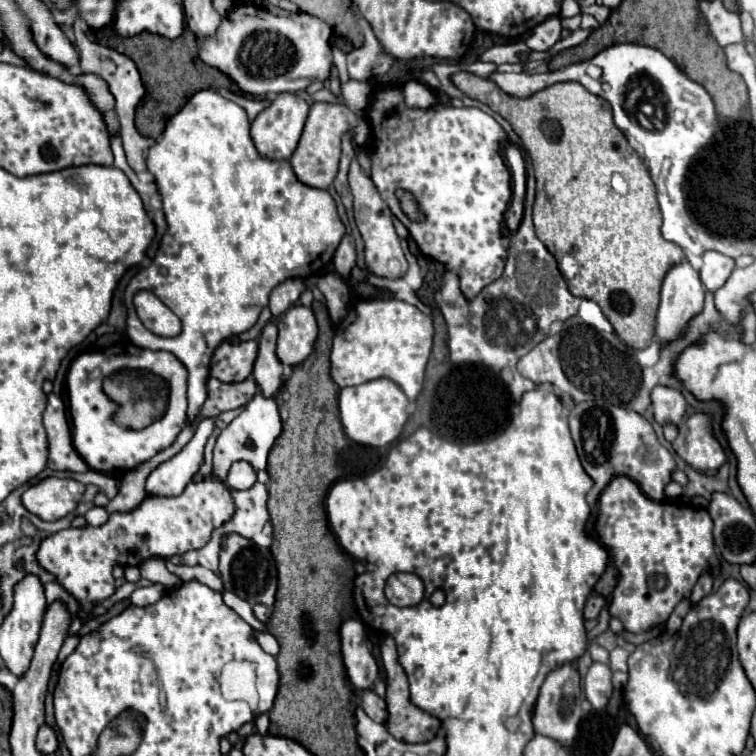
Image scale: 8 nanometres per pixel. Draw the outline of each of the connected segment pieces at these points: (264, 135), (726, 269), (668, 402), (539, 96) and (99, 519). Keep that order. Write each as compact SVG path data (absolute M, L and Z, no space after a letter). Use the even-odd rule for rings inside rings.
M280 93L272 105L268 109L264 109L254 121L252 121L252 129L250 129L250 137L254 141L254 147L256 151L266 157L266 159L276 159L276 161L282 161L282 159L288 159L296 145L298 145L298 139L300 139L300 133L302 133L302 127L304 127L304 121L306 121L306 115L308 115L308 103L294 95L294 93Z
M708 251L704 253L704 265L700 269L700 281L706 287L706 291L714 293L716 289L720 289L726 279L730 277L730 273L734 271L734 259L726 257L722 253L716 251Z
M656 387L652 391L652 407L654 407L654 419L660 425L678 423L686 413L686 399L678 389Z
M454 73L450 81L470 99L478 99L500 113L522 139L536 173L536 235L556 259L570 253L580 265L578 275L568 281L570 293L596 301L628 347L646 349L654 337L660 285L668 269L684 261L684 251L662 237L662 213L650 173L614 125L612 113L602 109L600 97L576 83L552 85L524 101L502 97L500 105L492 105L492 83L488 79ZM612 171L626 177L628 195L616 195L625 194L626 185L620 175L612 176Z
M92 507L86 515L84 515L84 519L86 519L86 523L88 525L92 525L92 527L98 527L98 525L104 525L106 521L108 521L108 511L104 509L104 507Z

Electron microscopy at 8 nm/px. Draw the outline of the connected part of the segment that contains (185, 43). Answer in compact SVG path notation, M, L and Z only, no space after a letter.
M104 27L100 31L94 31L94 39L100 41L102 45L108 45L110 49L116 49L118 53L124 53L126 57L132 57L132 61L136 63L142 75L142 83L146 87L144 103L136 111L136 129L146 137L156 139L162 133L162 131L150 131L150 121L156 125L164 125L164 121L176 115L194 93L202 89L220 89L220 87L226 87L232 91L238 89L234 83L230 83L230 79L224 73L200 61L196 37L190 29L186 29L178 39L168 41L166 37L160 37L154 33L140 33L136 37L124 39L124 37L118 37L110 27Z

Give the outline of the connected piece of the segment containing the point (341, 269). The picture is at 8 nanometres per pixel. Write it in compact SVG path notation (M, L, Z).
M344 235L336 253L334 253L334 267L342 277L350 277L350 269L356 265L356 249L352 235Z

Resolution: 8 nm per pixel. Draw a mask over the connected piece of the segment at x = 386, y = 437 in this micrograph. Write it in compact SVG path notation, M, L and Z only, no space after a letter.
M374 379L362 385L344 387L338 395L338 407L346 435L352 441L368 447L384 447L394 443L408 419L408 399L404 397L402 389L388 379Z

